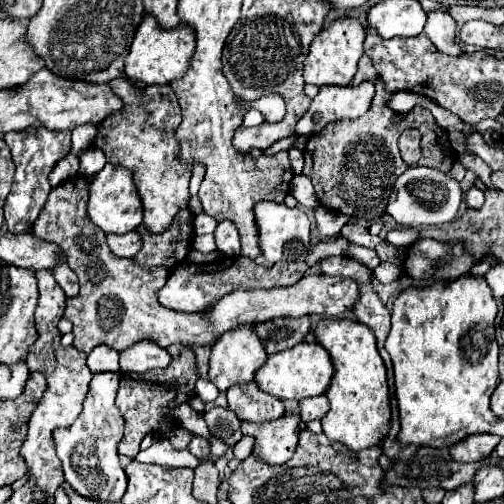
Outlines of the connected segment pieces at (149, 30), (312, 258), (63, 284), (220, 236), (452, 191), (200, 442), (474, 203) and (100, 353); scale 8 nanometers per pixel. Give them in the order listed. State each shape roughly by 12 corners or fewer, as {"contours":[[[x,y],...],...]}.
{"contours":[[[144,16],[126,56],[126,78],[164,86],[194,54],[188,26],[160,30]],[[344,236],[336,240],[320,240],[306,256],[312,268],[326,256],[344,254],[348,240]],[[64,260],[52,268],[68,298],[78,294],[78,278]],[[228,220],[214,230],[218,250],[240,254],[236,228]],[[432,168],[396,178],[388,214],[408,230],[456,218],[464,192]],[[194,435],[187,448],[191,454],[206,459],[210,454],[208,440]],[[470,188],[466,202],[470,208],[484,204],[484,190]],[[96,346],[88,356],[90,372],[118,372],[118,352]]]}

